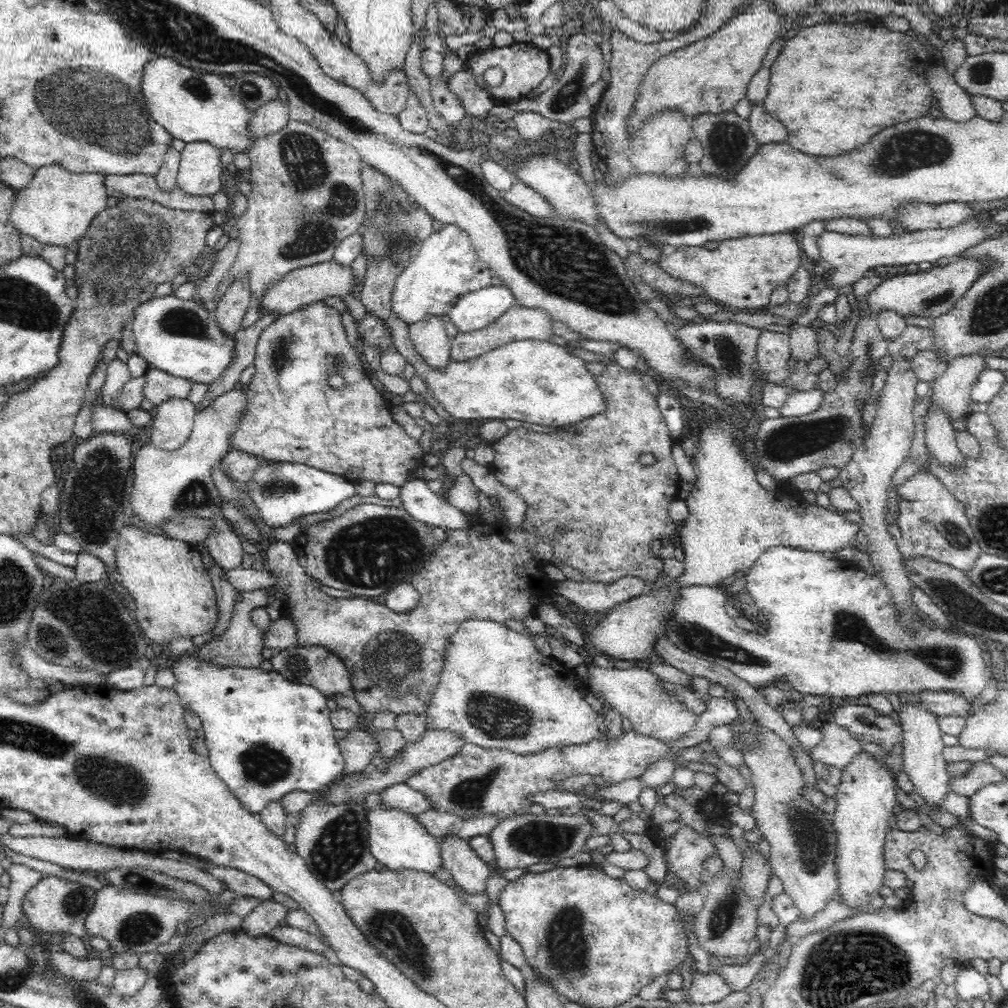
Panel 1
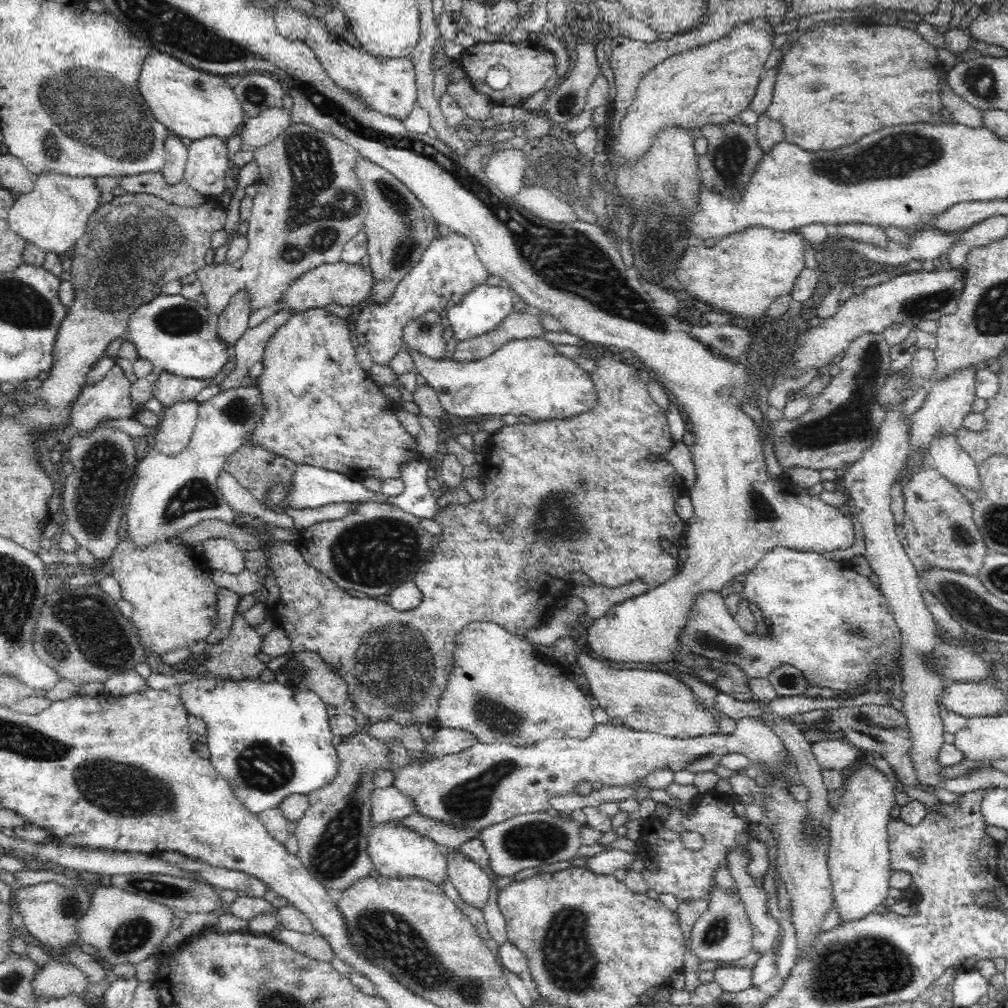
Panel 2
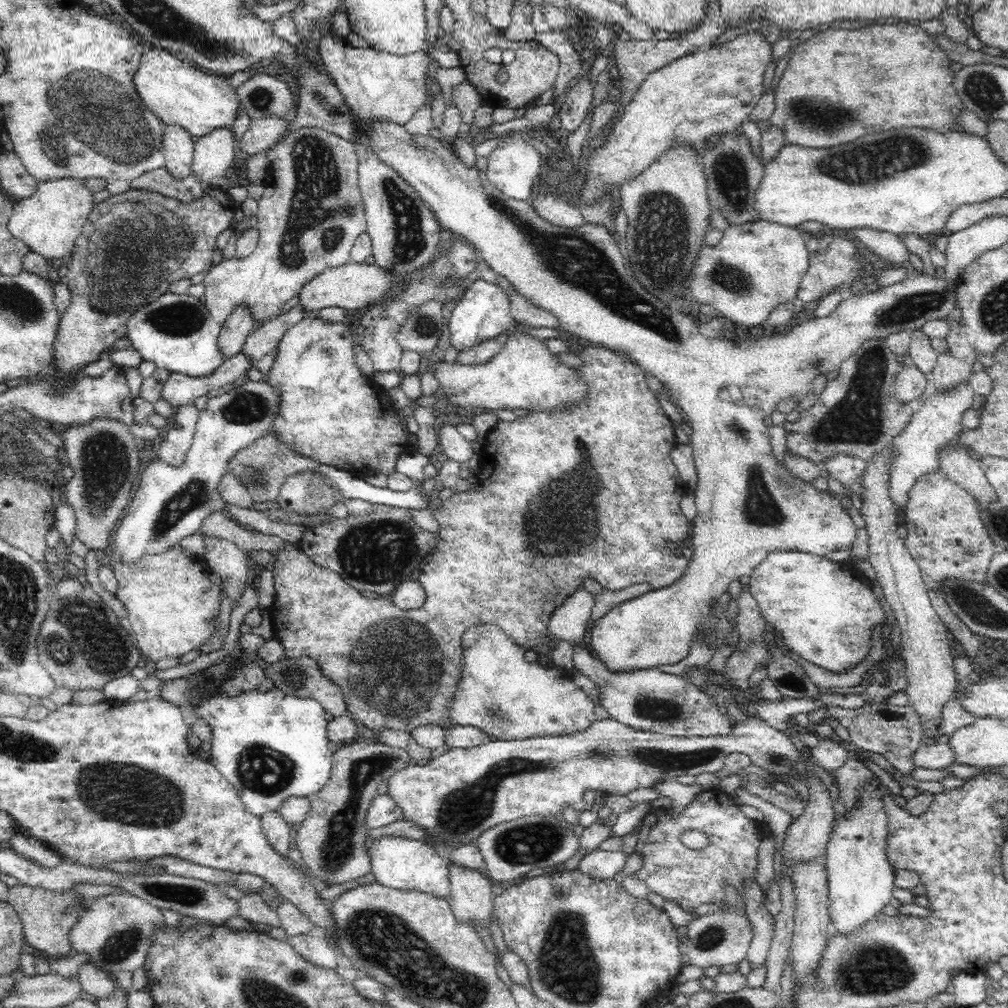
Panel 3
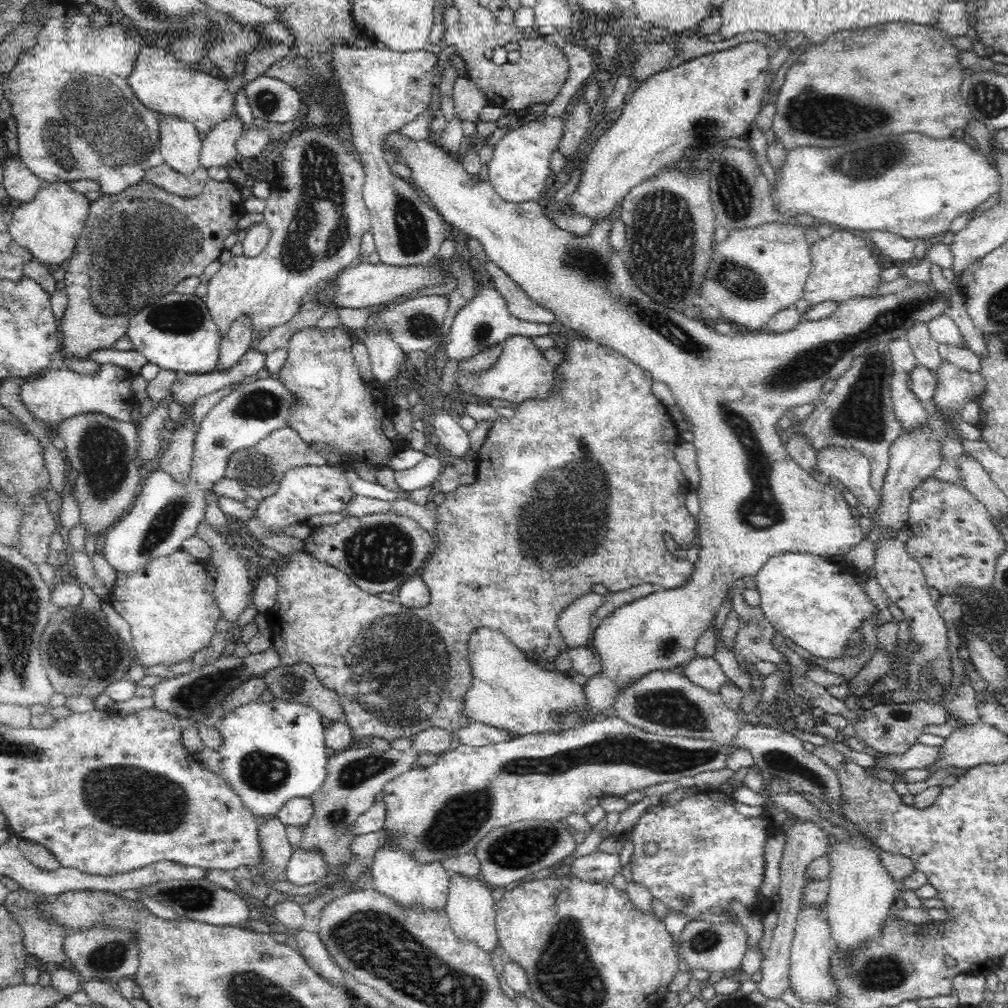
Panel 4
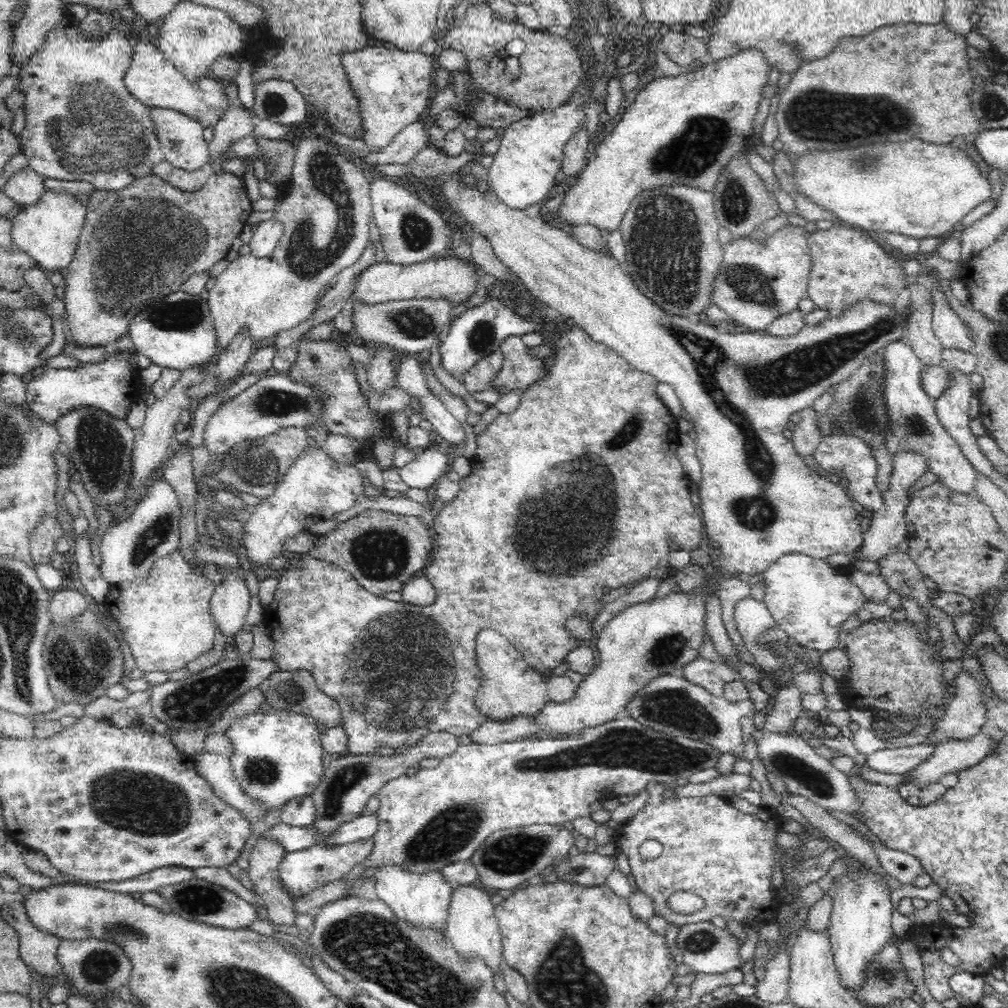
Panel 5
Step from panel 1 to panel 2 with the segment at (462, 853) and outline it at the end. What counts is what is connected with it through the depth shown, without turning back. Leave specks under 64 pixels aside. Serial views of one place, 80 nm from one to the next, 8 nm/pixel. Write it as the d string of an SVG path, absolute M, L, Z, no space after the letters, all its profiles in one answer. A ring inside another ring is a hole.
M456 850L447 856L447 872L449 882L454 885L462 901L483 912L484 907L489 901L489 892L493 883L493 877L486 875L478 864L470 861L470 858L464 857L464 855L458 853Z

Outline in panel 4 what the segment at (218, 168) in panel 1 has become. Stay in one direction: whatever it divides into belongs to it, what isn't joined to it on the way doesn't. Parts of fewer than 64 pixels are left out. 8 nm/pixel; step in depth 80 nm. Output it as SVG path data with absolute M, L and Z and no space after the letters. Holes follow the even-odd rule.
M236 114L219 123L204 138L201 165L212 168L230 163L237 155L236 142L247 130Z

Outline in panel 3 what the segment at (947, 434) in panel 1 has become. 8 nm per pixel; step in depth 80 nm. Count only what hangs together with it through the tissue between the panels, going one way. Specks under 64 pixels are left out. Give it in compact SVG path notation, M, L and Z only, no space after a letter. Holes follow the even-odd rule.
M942 448L939 452L940 470L949 479L957 482L968 494L979 503L996 502L995 490L991 488L984 471L978 464L977 458L965 448Z

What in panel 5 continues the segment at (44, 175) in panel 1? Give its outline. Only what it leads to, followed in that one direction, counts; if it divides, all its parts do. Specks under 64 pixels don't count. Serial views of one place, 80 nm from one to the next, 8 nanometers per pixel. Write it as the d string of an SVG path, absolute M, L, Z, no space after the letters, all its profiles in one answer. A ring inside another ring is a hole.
M44 191L37 203L28 205L22 212L13 212L11 237L14 245L26 252L35 261L36 267L47 273L68 268L78 249L86 207L74 198L73 195Z

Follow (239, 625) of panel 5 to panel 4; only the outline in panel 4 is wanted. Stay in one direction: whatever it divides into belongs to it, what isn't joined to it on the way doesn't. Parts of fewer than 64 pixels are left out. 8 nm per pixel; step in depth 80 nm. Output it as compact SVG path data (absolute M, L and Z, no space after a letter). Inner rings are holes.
M204 518L201 522L198 522L196 526L196 535L198 535L210 548L212 548L212 560L211 562L218 571L218 576L215 578L215 600L217 600L217 607L221 612L221 619L227 623L229 629L232 630L231 625L235 624L235 630L238 630L237 621L242 613L249 606L248 595L250 590L248 586L251 585L251 578L248 577L244 558L240 557L237 552L237 548L230 547L226 542L218 535L218 533L207 523Z

